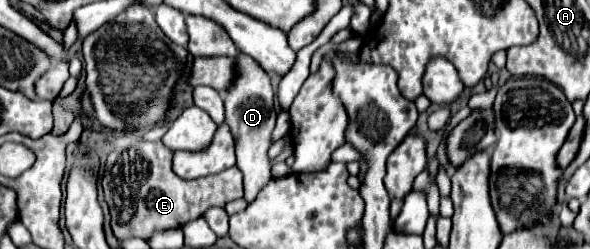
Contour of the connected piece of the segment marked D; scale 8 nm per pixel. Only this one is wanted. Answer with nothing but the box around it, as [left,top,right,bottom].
[225,54,275,202]

